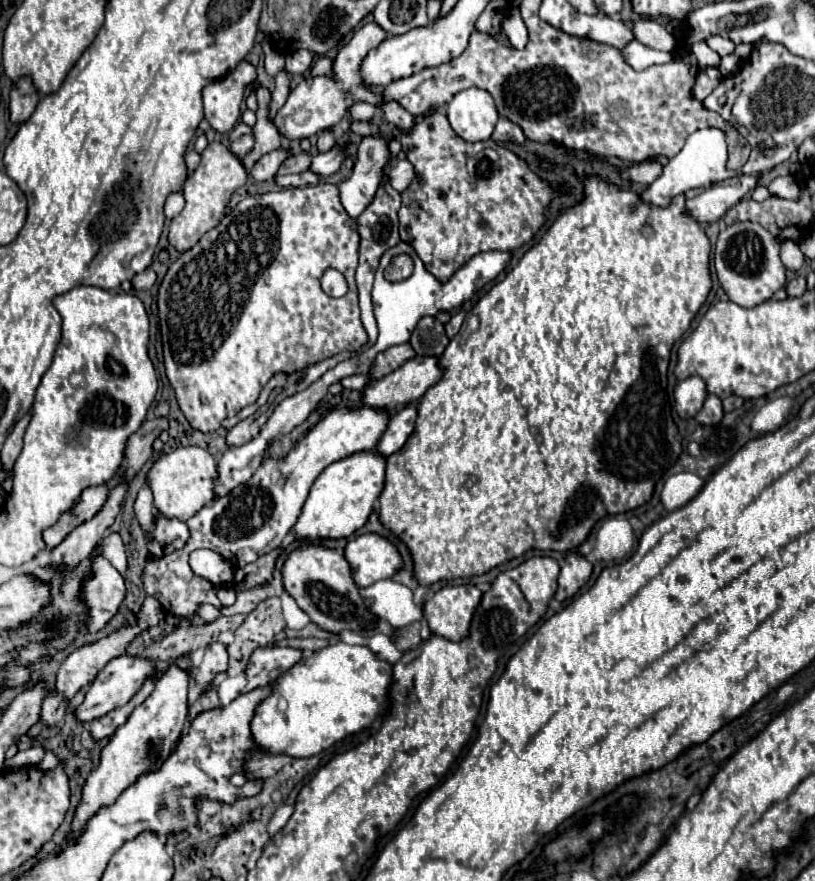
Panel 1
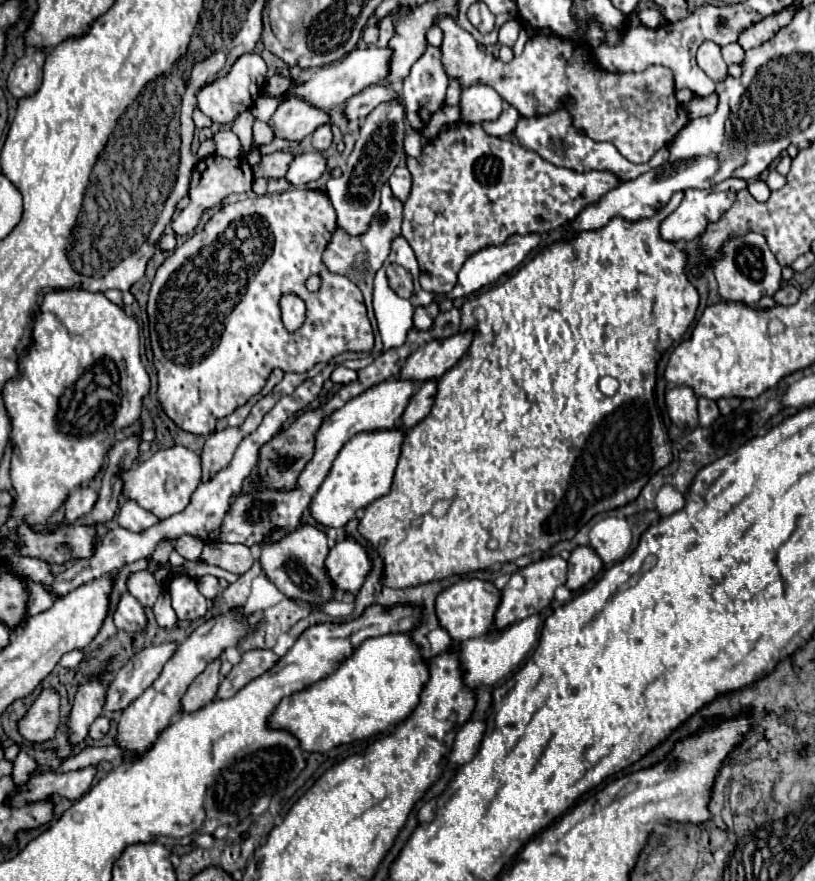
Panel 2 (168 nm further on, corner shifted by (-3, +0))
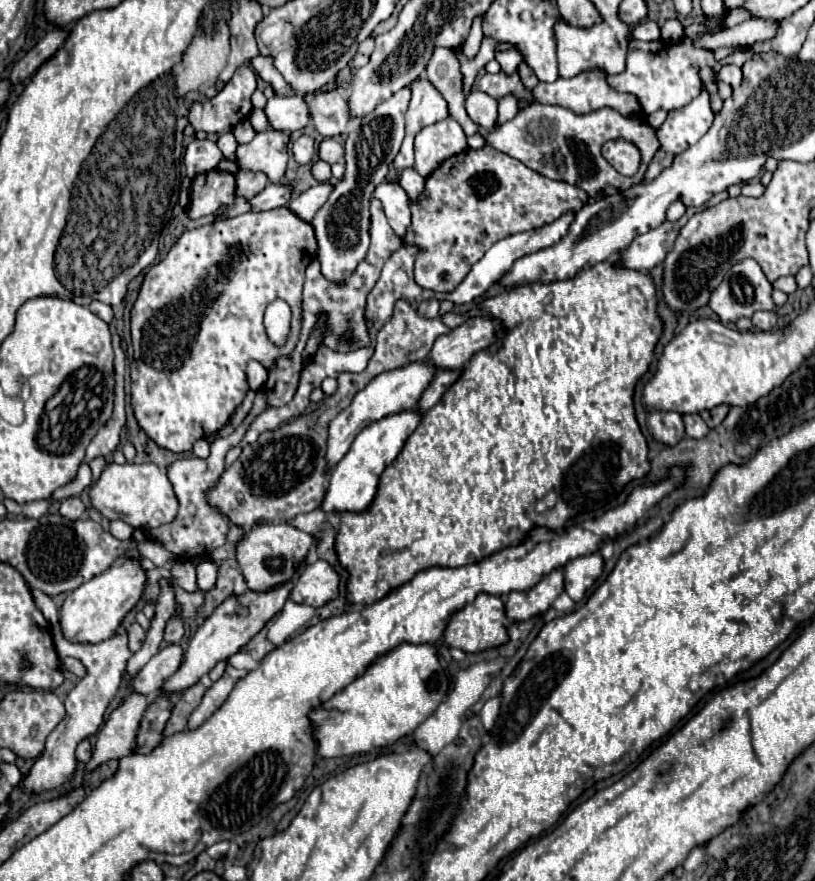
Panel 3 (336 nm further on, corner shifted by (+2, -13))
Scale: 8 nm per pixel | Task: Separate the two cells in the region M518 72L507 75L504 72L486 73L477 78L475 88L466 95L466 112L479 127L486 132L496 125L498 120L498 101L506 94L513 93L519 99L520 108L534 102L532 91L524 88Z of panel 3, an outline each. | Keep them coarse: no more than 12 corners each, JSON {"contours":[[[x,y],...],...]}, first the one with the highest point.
{"contours":[[[501,71],[477,78],[475,88],[498,101],[513,93],[520,108],[534,102],[518,72]],[[473,88],[466,112],[486,132],[498,120],[498,100]]]}

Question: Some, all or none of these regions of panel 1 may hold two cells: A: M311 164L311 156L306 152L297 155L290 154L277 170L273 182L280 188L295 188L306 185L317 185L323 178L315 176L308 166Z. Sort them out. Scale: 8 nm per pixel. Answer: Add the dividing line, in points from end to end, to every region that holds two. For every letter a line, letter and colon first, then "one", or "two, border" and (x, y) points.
A: two, border (308, 170), (292, 173), (276, 175)

